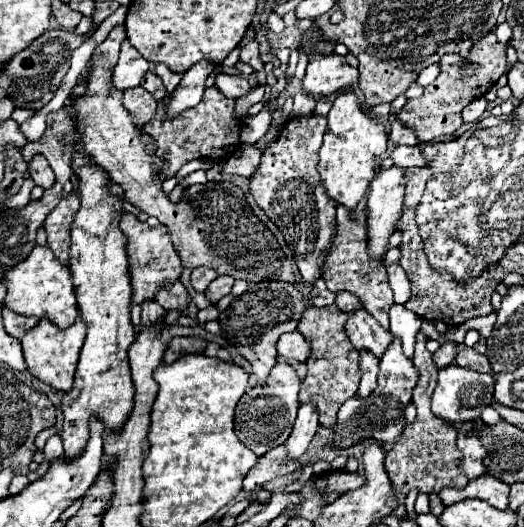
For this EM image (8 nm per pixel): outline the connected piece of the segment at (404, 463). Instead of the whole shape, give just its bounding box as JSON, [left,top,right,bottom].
[385,331,469,495]

